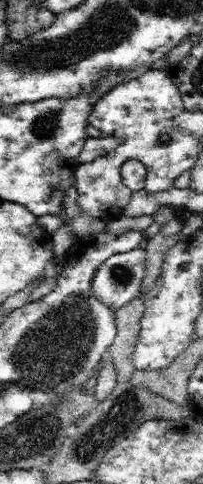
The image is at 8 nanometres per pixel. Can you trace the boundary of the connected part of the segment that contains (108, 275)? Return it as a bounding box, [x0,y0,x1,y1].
[93,245,146,310]

